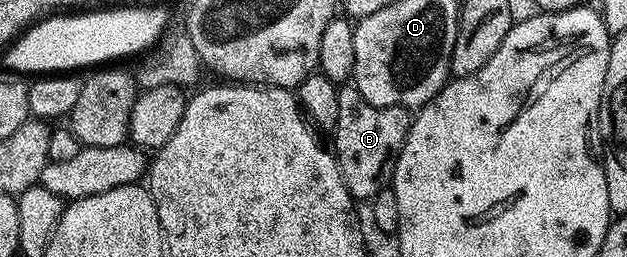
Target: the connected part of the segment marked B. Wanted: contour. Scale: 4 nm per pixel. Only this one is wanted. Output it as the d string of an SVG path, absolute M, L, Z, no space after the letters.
M345 84L337 91L339 96L339 120L331 131L332 153L337 160L337 173L348 185L355 200L371 200L393 181L399 152L407 140L411 114L404 106L376 106L363 96L357 87Z

